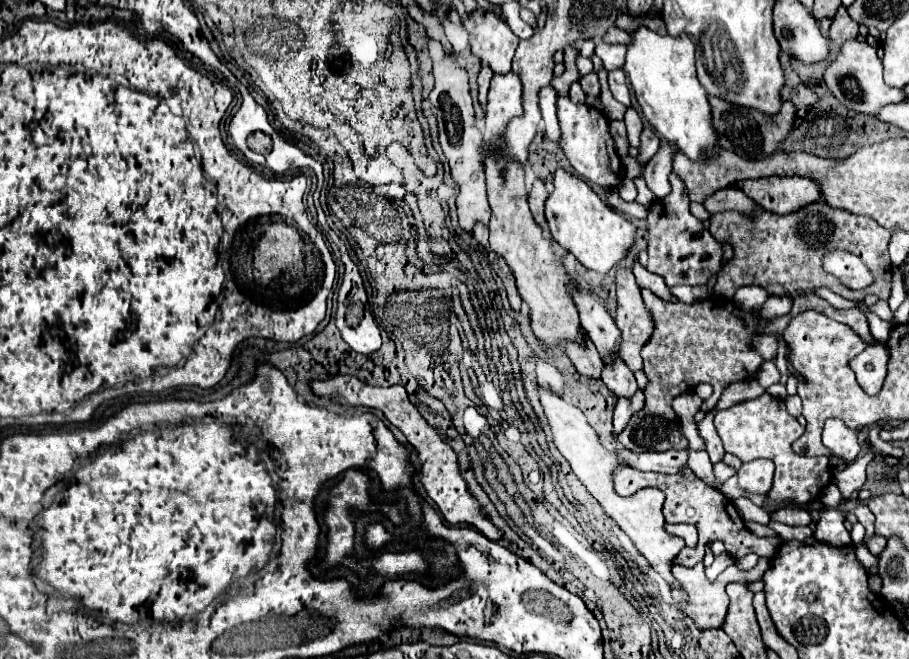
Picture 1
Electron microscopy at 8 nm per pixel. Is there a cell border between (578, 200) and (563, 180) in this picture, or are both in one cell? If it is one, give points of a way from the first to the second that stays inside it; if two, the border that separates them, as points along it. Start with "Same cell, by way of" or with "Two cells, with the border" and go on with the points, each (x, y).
Same cell, by way of (573, 190)

